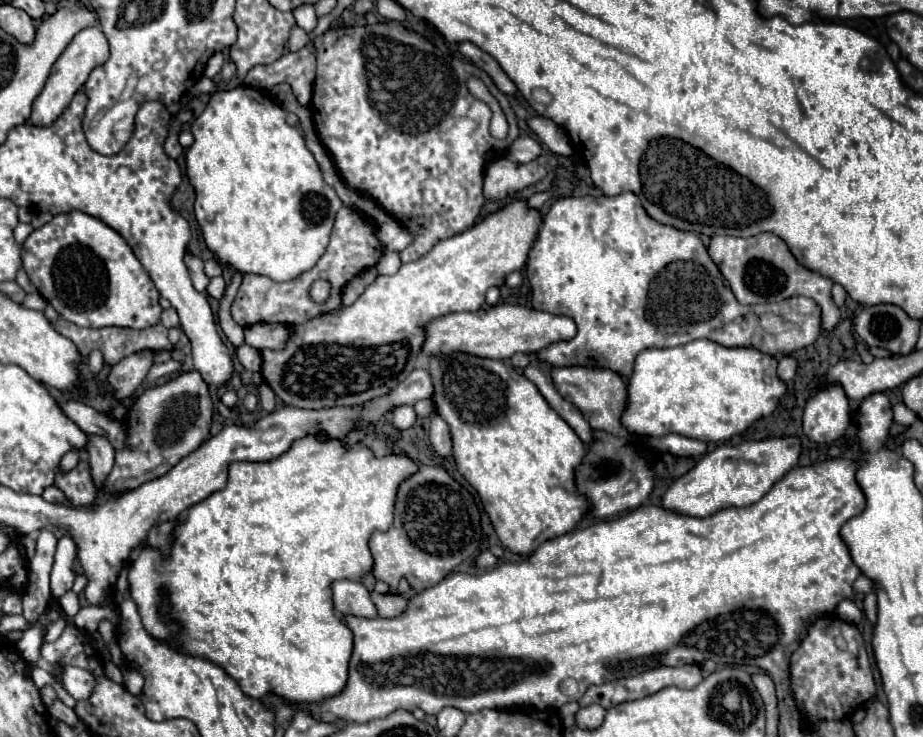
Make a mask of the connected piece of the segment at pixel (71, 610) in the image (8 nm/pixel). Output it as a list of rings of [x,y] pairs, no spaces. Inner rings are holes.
[[[69,590],[67,594],[63,594],[63,596],[59,596],[57,598],[59,602],[61,602],[61,608],[67,612],[67,616],[75,616],[77,612],[79,612],[79,598],[77,598],[77,594],[73,592],[73,590]]]

